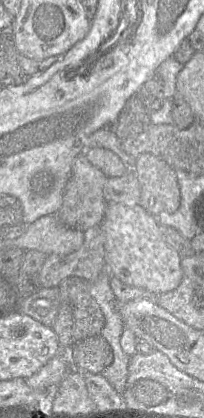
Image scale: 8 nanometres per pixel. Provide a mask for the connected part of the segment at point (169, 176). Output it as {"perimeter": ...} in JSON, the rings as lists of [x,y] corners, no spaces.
{"perimeter":[[[143,153],[133,161],[140,184],[139,204],[150,214],[174,213],[180,207],[180,189],[173,168],[155,155]]]}

